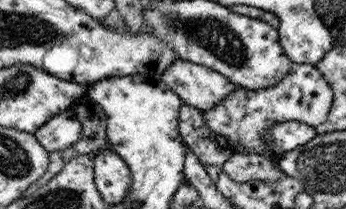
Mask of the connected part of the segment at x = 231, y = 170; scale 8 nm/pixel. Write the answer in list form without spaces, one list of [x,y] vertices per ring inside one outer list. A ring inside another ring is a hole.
[[[233,153],[231,157],[228,157],[222,163],[220,168],[222,169],[222,173],[227,175],[227,178],[235,182],[235,184],[247,184],[249,182],[255,182],[255,180],[269,182],[269,184],[271,184],[271,182],[275,182],[282,173],[275,158],[253,153]]]

